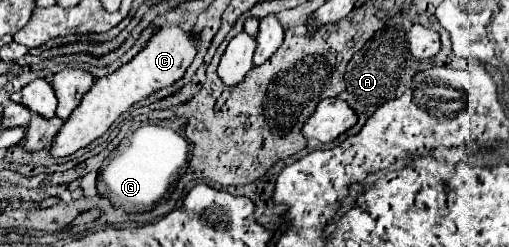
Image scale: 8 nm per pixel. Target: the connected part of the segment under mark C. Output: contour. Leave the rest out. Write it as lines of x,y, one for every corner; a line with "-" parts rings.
179,26
161,28
157,34
153,34
153,38
145,46
145,50
141,50
131,62
127,62
117,72
95,80
91,90
83,96
81,104
63,122
61,130
53,138
49,154
55,158
71,156
79,148
85,148
95,138
103,136
107,132
107,128
113,124
113,120
117,116
121,116
127,108
131,108
135,102
141,102
147,96
151,96
153,92
175,84
179,78
183,78
185,70
193,62
193,58
197,54
197,44
199,44
199,40
191,32
183,32

